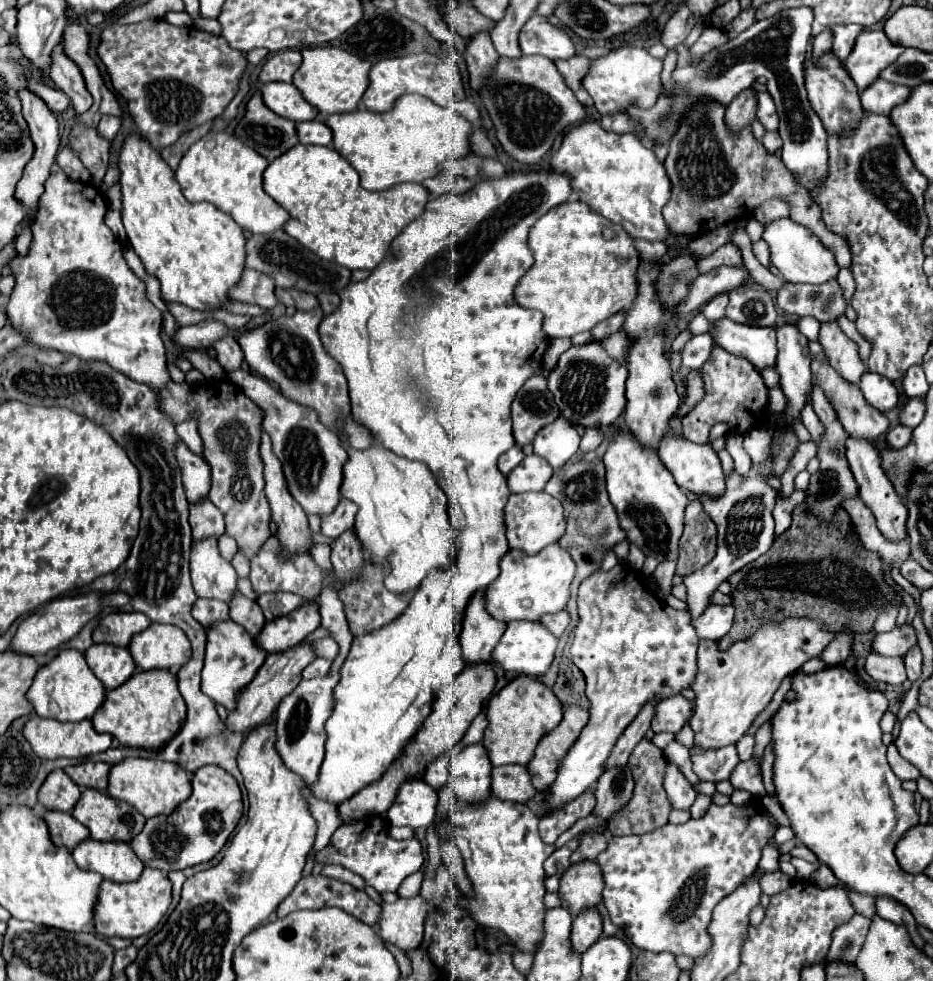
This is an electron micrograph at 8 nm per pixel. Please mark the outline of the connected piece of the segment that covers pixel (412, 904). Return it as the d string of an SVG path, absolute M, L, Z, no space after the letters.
M421 897L397 899L395 903L383 903L383 917L379 923L379 935L383 941L391 941L401 951L411 951L423 941L423 921L429 907L435 907L439 897L427 905Z

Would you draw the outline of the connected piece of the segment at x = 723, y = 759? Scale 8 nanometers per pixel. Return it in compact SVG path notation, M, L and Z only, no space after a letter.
M729 745L715 751L703 751L703 753L693 751L691 761L693 761L693 771L699 775L701 781L717 783L729 779L731 771L739 763L739 755L737 755L737 747Z

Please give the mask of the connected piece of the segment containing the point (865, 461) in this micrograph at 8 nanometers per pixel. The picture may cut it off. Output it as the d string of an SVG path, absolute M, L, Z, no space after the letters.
M849 435L847 437L847 443L845 443L845 449L847 449L847 463L851 467L851 473L855 475L855 481L859 485L859 497L865 501L865 505L873 511L875 519L877 519L877 527L881 529L881 533L891 539L891 541L897 541L897 539L905 539L907 533L905 533L905 521L907 521L907 507L903 505L903 501L899 499L899 495L895 493L893 489L893 483L889 481L889 477L885 475L885 471L881 469L881 457L879 457L879 451L867 441L867 439L859 439L859 437L853 437Z

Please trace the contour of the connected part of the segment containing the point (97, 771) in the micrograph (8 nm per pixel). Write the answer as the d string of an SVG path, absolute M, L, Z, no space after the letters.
M85 761L75 767L65 767L65 773L79 785L87 789L97 789L97 791L107 791L107 775L109 775L107 763L93 763Z

